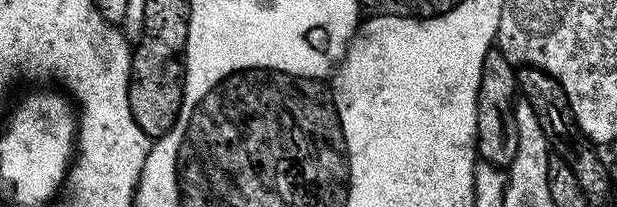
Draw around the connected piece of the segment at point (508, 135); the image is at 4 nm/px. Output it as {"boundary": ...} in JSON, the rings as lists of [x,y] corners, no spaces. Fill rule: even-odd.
{"boundary":[[[490,49],[485,54],[481,70],[481,84],[477,94],[477,154],[494,167],[508,168],[517,148],[517,126],[513,116],[513,104],[518,98],[515,64],[507,61],[503,53]]]}

